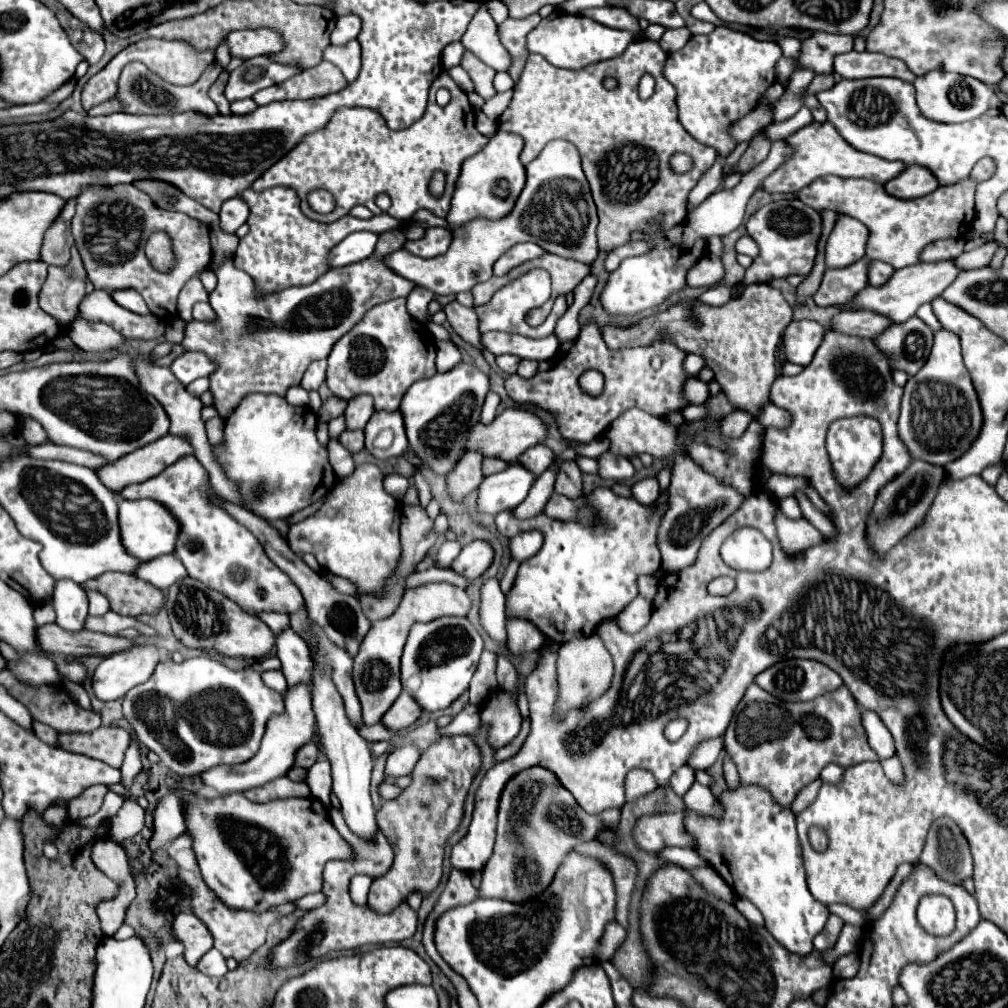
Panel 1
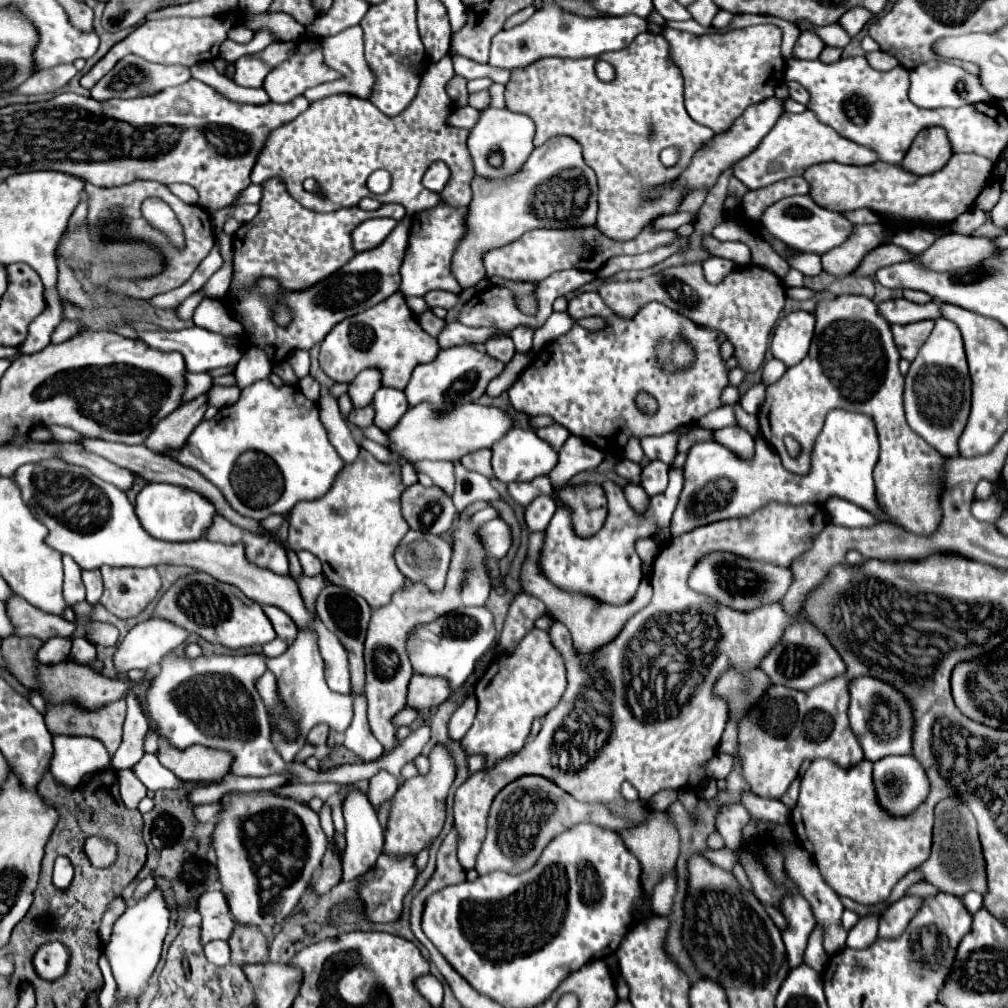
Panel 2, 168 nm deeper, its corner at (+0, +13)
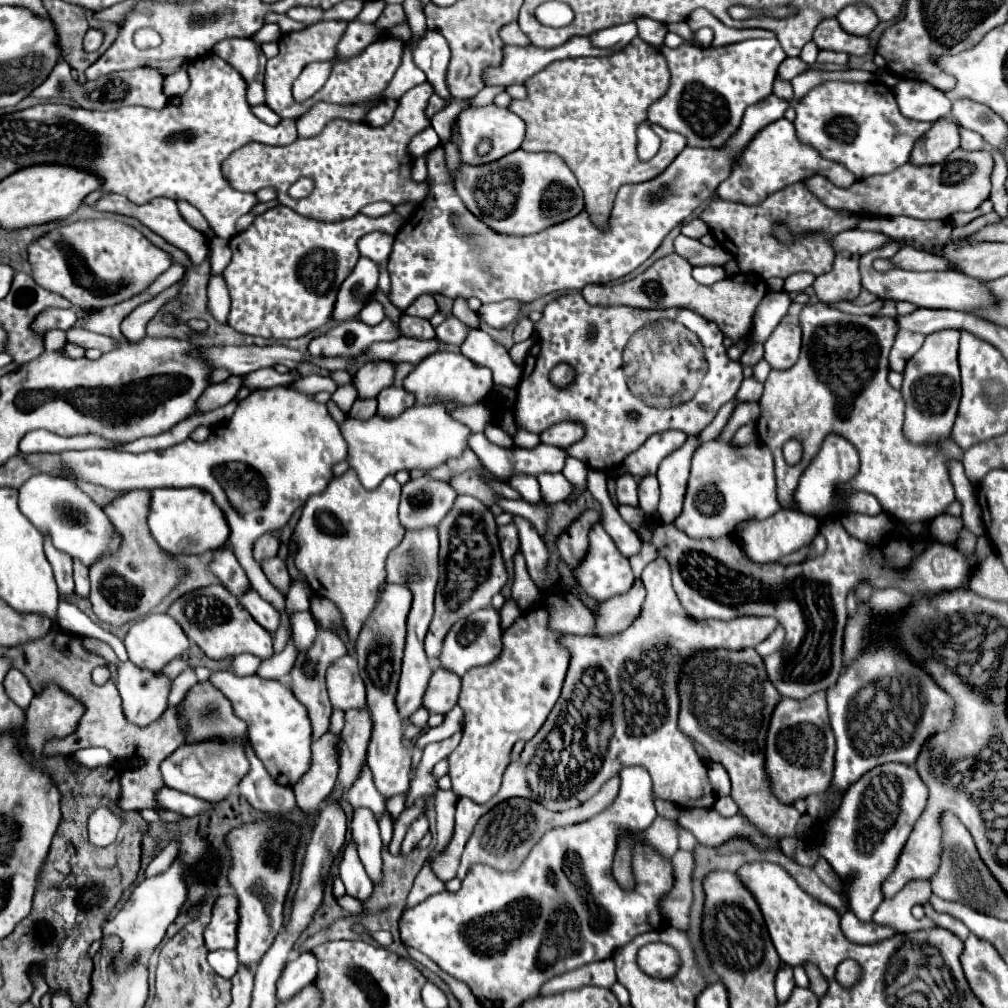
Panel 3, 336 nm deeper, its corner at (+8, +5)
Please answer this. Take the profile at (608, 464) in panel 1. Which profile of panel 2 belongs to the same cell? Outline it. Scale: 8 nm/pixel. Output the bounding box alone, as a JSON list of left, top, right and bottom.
[616,458,642,484]

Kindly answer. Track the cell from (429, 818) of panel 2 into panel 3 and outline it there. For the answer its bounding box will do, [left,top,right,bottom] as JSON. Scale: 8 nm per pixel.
[388,798,424,854]

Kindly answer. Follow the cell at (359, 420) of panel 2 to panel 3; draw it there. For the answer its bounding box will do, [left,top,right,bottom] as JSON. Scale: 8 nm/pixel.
[348,400,376,420]

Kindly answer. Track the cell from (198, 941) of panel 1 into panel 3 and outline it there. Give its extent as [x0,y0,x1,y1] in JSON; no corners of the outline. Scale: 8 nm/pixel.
[204,894,238,950]

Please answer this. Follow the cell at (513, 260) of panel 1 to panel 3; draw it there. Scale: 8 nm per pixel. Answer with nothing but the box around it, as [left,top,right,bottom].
[388,96,790,310]

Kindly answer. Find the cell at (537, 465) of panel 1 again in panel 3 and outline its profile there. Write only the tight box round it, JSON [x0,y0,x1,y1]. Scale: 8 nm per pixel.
[540,422,584,448]

